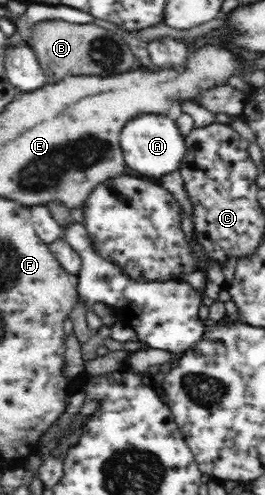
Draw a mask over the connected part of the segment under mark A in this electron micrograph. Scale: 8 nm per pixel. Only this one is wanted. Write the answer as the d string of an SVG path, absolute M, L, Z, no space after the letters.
M164 114L138 115L131 119L121 130L119 143L128 170L140 172L140 176L151 180L159 181L168 172L178 170L186 155L185 139L174 117Z

